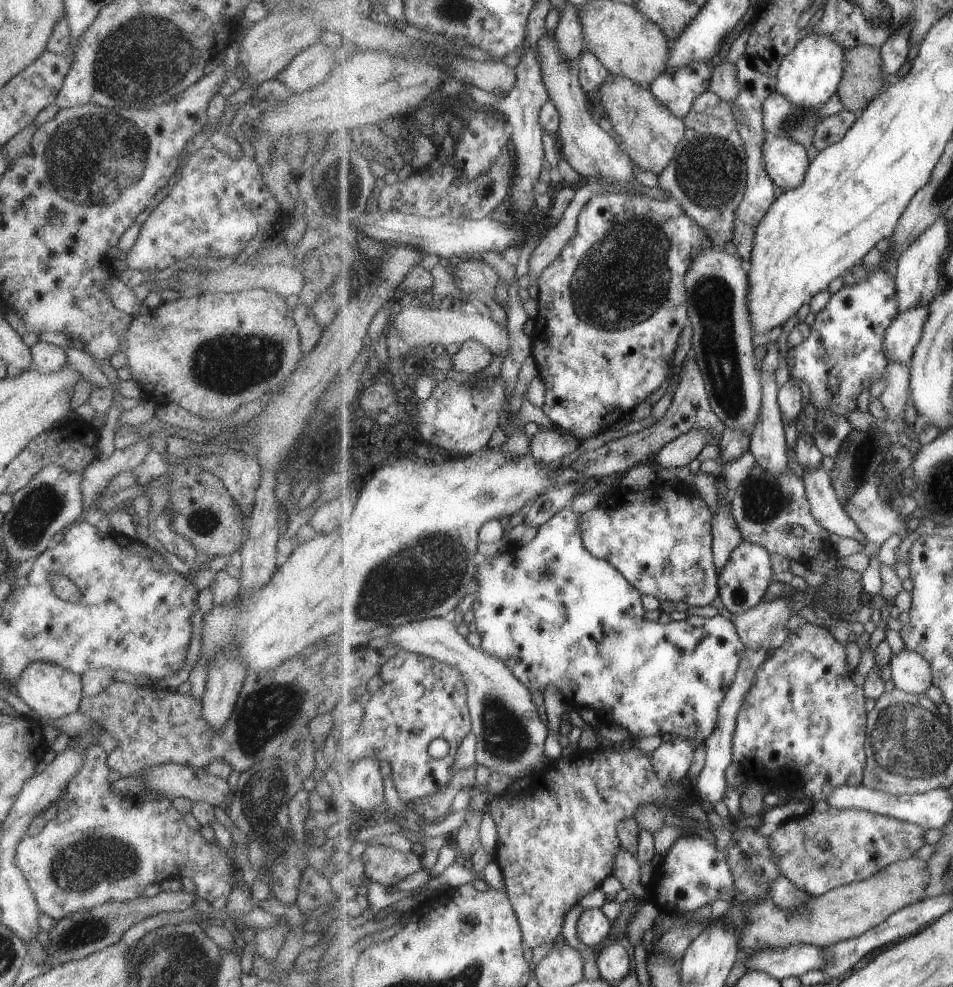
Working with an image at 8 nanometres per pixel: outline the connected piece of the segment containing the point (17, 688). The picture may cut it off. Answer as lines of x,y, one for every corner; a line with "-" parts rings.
38,661
21,672
12,691
40,718
55,721
78,710
82,698
82,683
76,673
52,663

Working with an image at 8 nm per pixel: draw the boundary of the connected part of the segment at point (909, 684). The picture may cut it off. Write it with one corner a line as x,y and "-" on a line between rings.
905,647
890,665
894,685
907,693
927,693
935,684
930,663
916,651

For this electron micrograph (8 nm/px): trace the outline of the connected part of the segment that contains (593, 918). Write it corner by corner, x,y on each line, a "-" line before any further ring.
584,909
578,922
578,939
587,947
597,947
612,932
612,923
599,909

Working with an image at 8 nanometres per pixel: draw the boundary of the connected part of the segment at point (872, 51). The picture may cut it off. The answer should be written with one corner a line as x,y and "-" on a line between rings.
861,44
858,48
845,50
844,74
837,92
844,109
855,112
862,109
863,112
873,98
881,94
878,92
878,88
882,85
882,81
880,80
881,65
882,57
880,49

